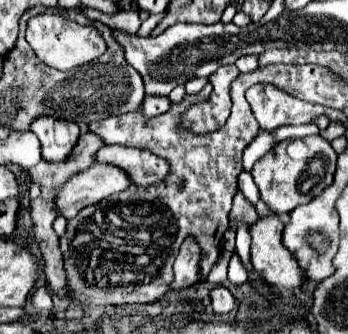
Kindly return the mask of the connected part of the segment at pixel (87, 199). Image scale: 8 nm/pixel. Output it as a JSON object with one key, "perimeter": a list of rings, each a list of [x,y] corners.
{"perimeter":[[[96,162],[94,166],[72,176],[58,192],[56,206],[64,218],[74,218],[82,208],[100,202],[102,198],[110,198],[110,194],[118,194],[130,188],[130,178],[116,170],[118,166],[106,166]]]}

